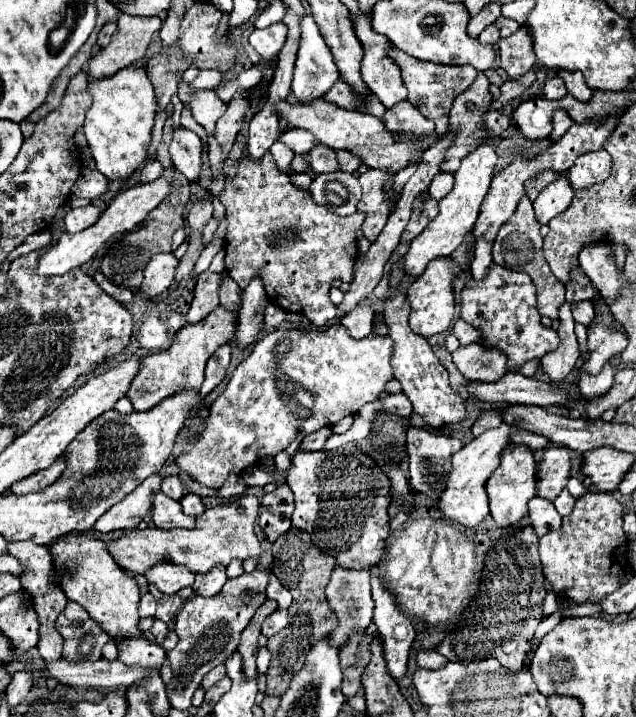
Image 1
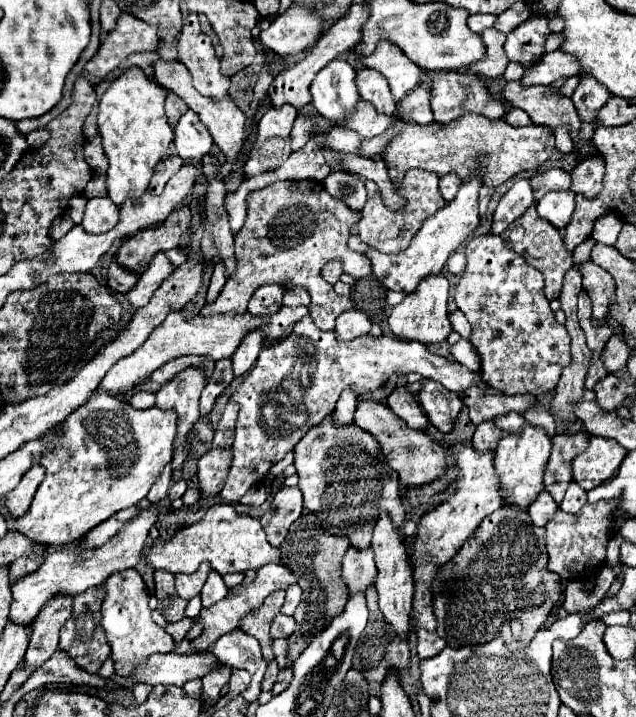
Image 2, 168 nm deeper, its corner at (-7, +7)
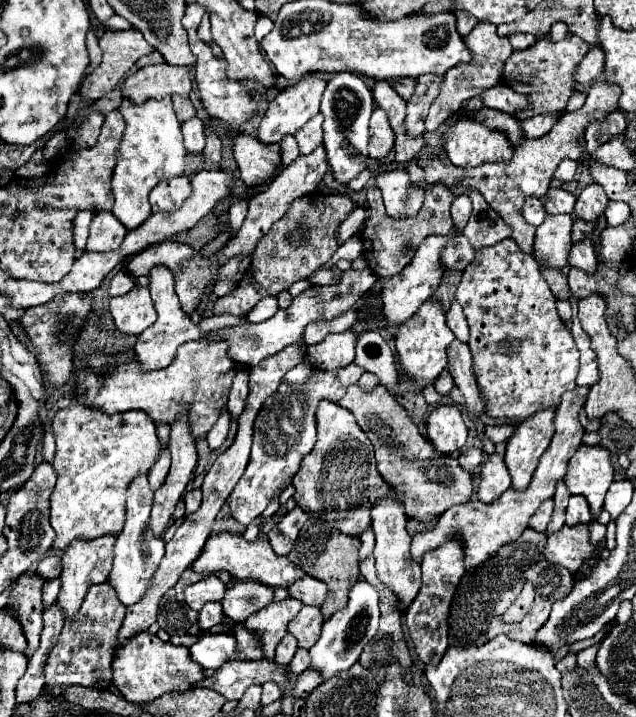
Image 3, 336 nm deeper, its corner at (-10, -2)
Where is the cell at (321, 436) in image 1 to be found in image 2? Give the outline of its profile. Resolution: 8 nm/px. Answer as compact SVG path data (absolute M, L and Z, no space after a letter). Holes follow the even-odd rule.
M345 389L343 393L341 393L341 397L339 397L339 403L337 403L337 407L335 407L335 421L337 421L337 425L347 425L347 423L353 423L353 413L355 413L355 405L357 405L357 401L359 401L359 395L355 393L355 389Z

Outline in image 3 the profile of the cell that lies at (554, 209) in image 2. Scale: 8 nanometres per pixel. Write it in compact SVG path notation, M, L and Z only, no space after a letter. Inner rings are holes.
M548 214L536 228L534 256L540 264L564 268L572 248L572 216Z

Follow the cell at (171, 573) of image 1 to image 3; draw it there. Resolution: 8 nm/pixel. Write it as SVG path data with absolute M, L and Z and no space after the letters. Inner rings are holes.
M210 574L204 580L186 586L184 598L186 598L186 604L192 610L198 612L206 602L222 600L224 598L224 590L226 590L226 586L222 584L222 580L218 576L214 576L214 574Z

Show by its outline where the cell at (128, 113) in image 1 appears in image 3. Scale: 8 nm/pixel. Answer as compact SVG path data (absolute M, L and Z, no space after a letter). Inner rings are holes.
M124 98L118 110L126 122L126 128L116 152L116 166L112 172L112 194L114 194L112 214L128 230L134 230L152 214L150 202L148 202L150 190L160 180L172 178L184 172L186 148L182 142L180 122L176 120L170 98L146 100L142 104L134 104L132 100Z

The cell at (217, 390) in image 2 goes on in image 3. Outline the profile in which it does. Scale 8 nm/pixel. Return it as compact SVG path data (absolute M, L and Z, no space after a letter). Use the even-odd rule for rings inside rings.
M224 406L224 408L220 410L220 416L218 416L216 424L208 430L208 436L206 436L206 440L208 440L208 444L210 444L212 450L216 450L218 446L222 446L222 442L224 442L224 438L226 438L226 434L228 434L228 424L230 424L230 412L228 412L228 408Z

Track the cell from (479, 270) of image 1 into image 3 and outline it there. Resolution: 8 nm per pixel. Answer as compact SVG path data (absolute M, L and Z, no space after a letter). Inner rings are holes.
M526 198L526 200L524 200L522 218L524 218L526 222L530 222L532 226L540 226L542 220L544 220L544 216L546 216L546 212L544 212L544 208L542 208L542 204L540 204L538 198Z

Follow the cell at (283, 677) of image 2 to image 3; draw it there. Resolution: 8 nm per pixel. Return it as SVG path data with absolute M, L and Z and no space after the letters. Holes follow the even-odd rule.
M304 670L296 680L292 696L294 698L306 698L306 694L310 694L310 690L314 690L320 682L322 682L322 678L318 678L318 674L314 674L312 670Z

